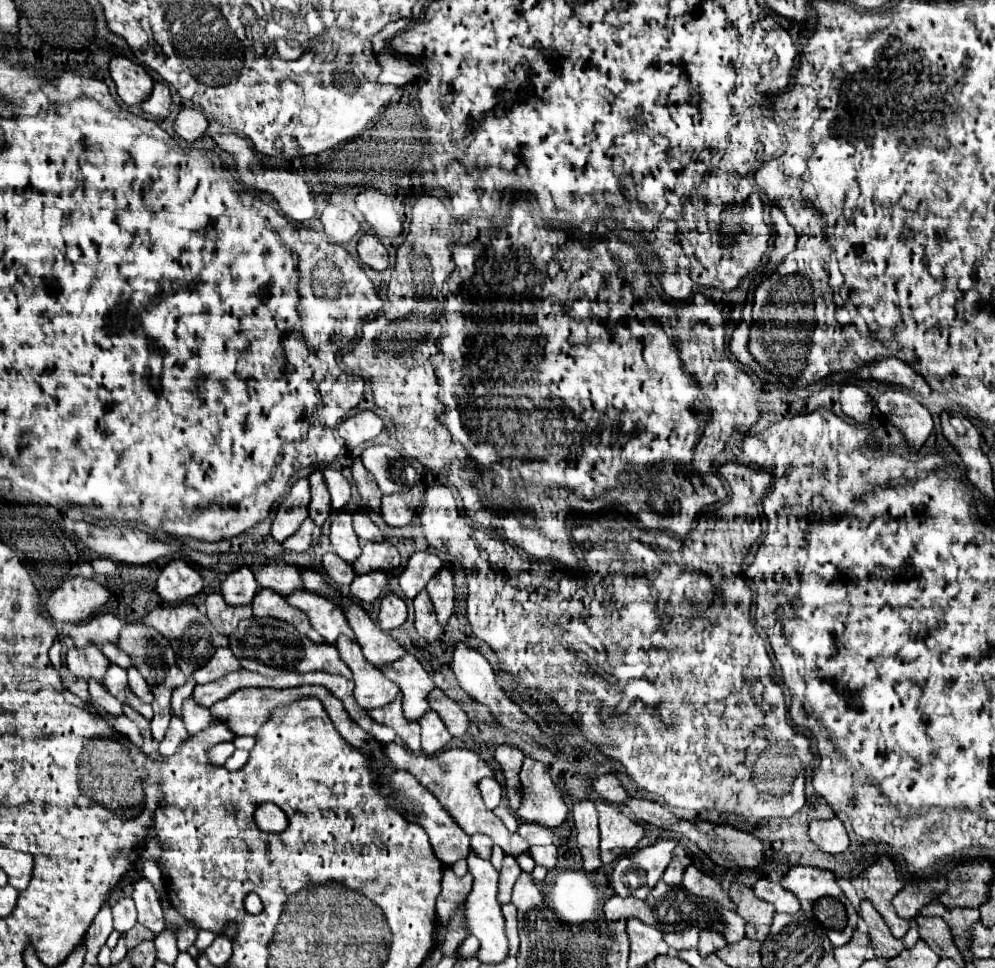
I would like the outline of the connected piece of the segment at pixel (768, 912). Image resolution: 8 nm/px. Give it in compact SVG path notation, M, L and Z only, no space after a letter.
M732 883L728 893L730 893L730 899L738 905L736 913L742 915L742 919L746 921L746 937L764 941L770 933L774 905L758 899L754 891L744 883Z

